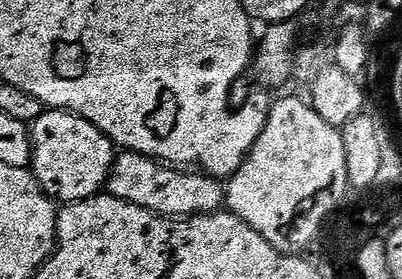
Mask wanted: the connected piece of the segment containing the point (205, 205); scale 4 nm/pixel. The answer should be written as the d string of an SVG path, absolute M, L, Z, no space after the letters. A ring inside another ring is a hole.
M121 153L114 158L107 191L116 199L139 205L162 217L211 215L223 207L223 187L218 180L200 173L182 173L177 169L166 169L155 159L132 153Z

